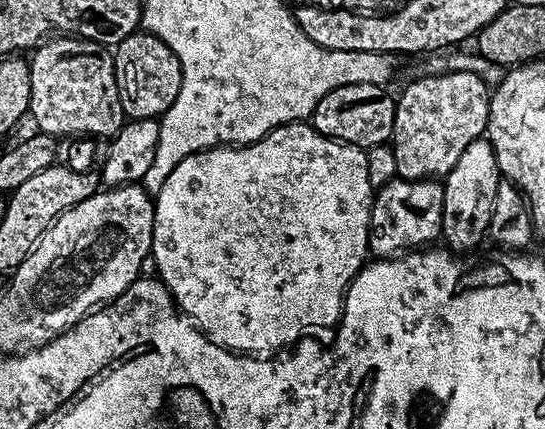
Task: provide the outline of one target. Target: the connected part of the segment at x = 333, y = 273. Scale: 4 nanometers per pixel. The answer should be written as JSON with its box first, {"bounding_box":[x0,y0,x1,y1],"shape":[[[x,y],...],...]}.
{"bounding_box":[151,120,375,359],"shape":[[[308,120],[292,121],[275,127],[249,145],[218,145],[215,149],[204,149],[187,155],[181,160],[179,167],[175,167],[171,175],[167,175],[163,187],[155,195],[151,256],[154,259],[156,276],[169,288],[178,309],[201,330],[204,337],[233,353],[265,359],[309,339],[305,337],[313,337],[324,329],[332,330],[340,322],[341,307],[345,304],[345,293],[349,285],[356,279],[359,270],[365,268],[370,256],[369,220],[375,189],[367,175],[367,163],[366,150],[358,145],[348,145],[346,141],[324,137],[313,129]]]}

